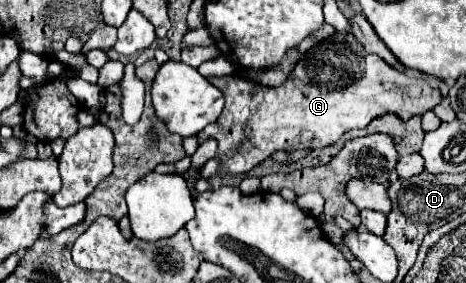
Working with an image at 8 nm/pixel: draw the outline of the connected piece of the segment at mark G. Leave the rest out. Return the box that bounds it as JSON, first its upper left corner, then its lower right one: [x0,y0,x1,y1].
[196,33,442,175]

